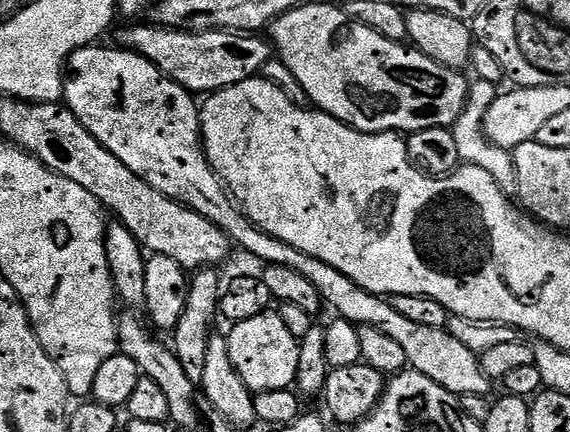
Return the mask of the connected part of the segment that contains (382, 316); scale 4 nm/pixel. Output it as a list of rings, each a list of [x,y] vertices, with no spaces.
[[[93,43],[68,56],[62,101],[67,105],[68,110],[79,119],[82,127],[86,127],[86,131],[90,131],[90,135],[94,135],[94,139],[102,143],[102,147],[106,147],[118,159],[122,159],[122,163],[126,163],[126,167],[130,167],[134,175],[146,179],[146,183],[150,183],[154,191],[162,191],[162,195],[210,219],[210,223],[214,223],[232,240],[237,250],[245,249],[250,256],[264,261],[265,266],[277,265],[278,267],[290,267],[290,271],[298,271],[298,275],[305,277],[318,290],[321,302],[327,308],[329,305],[336,312],[337,318],[346,320],[354,326],[369,325],[375,327],[377,331],[384,332],[385,335],[390,335],[390,339],[395,339],[402,347],[410,368],[426,375],[426,379],[434,379],[438,387],[455,393],[457,398],[466,395],[482,397],[489,392],[487,389],[488,385],[490,386],[490,378],[482,371],[479,356],[472,353],[470,347],[458,343],[458,339],[454,339],[454,335],[450,335],[447,328],[421,327],[419,323],[406,319],[406,315],[394,311],[392,302],[387,296],[371,293],[358,287],[358,283],[342,275],[338,267],[330,267],[330,263],[322,263],[322,259],[314,259],[314,255],[306,255],[298,251],[298,247],[290,247],[279,241],[277,237],[271,237],[269,233],[262,232],[251,219],[244,216],[243,209],[236,204],[232,194],[228,192],[221,174],[213,169],[204,153],[204,142],[200,139],[201,106],[197,98],[178,83],[164,77],[162,71],[158,71],[158,67],[154,67],[154,63],[150,63],[142,55],[130,49],[119,47],[99,49],[100,47],[99,44]]]

